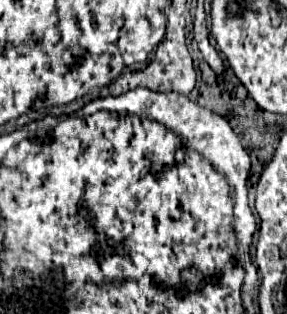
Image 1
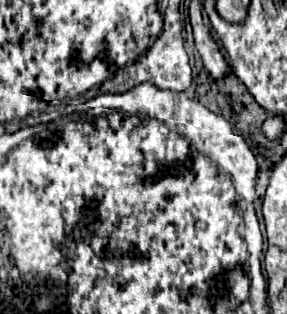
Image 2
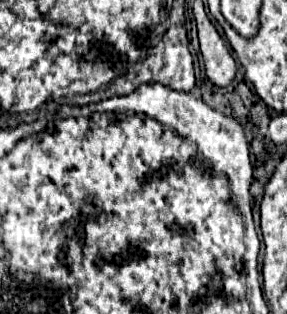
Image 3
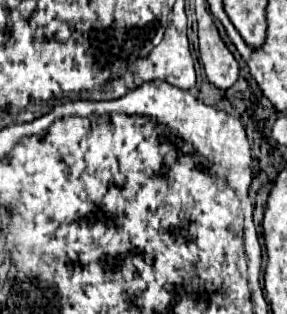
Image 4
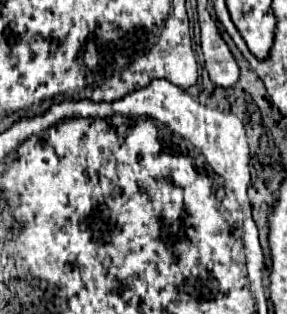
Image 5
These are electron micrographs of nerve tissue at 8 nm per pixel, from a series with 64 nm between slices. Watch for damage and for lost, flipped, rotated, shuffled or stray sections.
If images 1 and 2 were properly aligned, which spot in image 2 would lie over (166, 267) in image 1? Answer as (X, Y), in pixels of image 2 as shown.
(171, 268)

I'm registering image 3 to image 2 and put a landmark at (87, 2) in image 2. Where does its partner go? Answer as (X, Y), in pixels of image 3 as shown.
(92, 3)

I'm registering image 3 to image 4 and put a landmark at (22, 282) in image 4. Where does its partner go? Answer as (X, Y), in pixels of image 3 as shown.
(22, 282)

